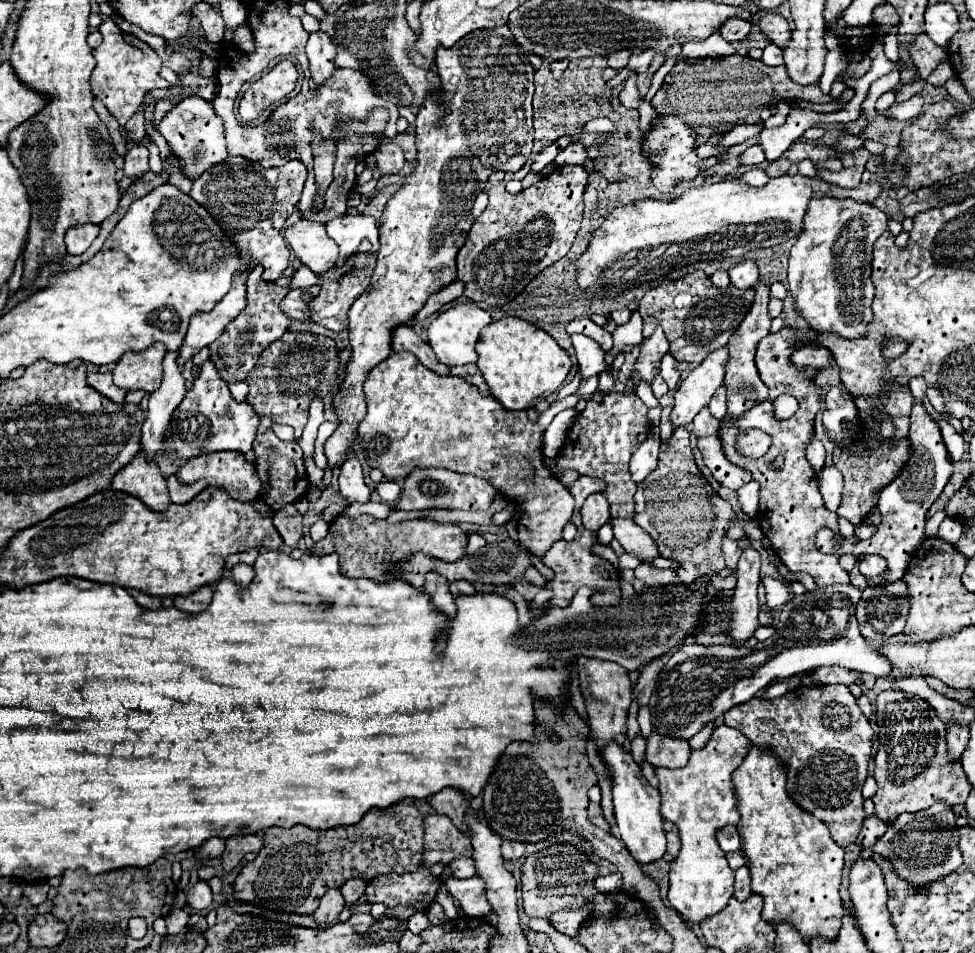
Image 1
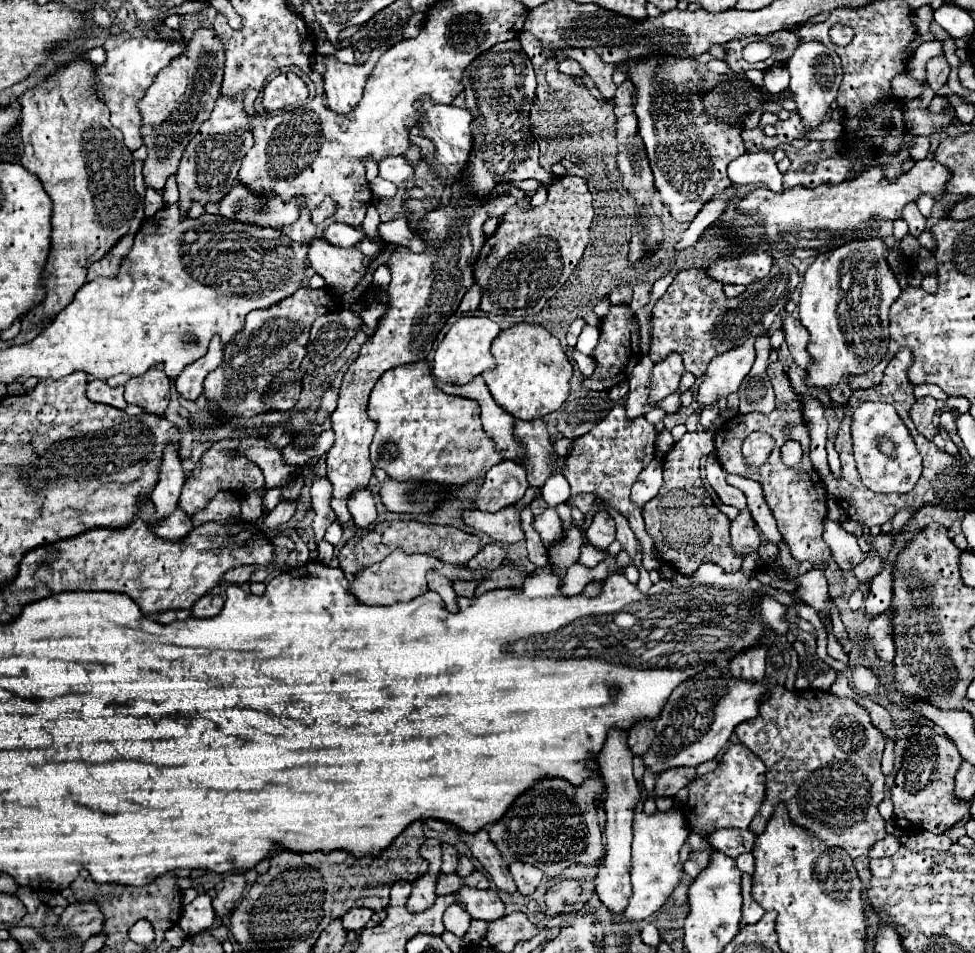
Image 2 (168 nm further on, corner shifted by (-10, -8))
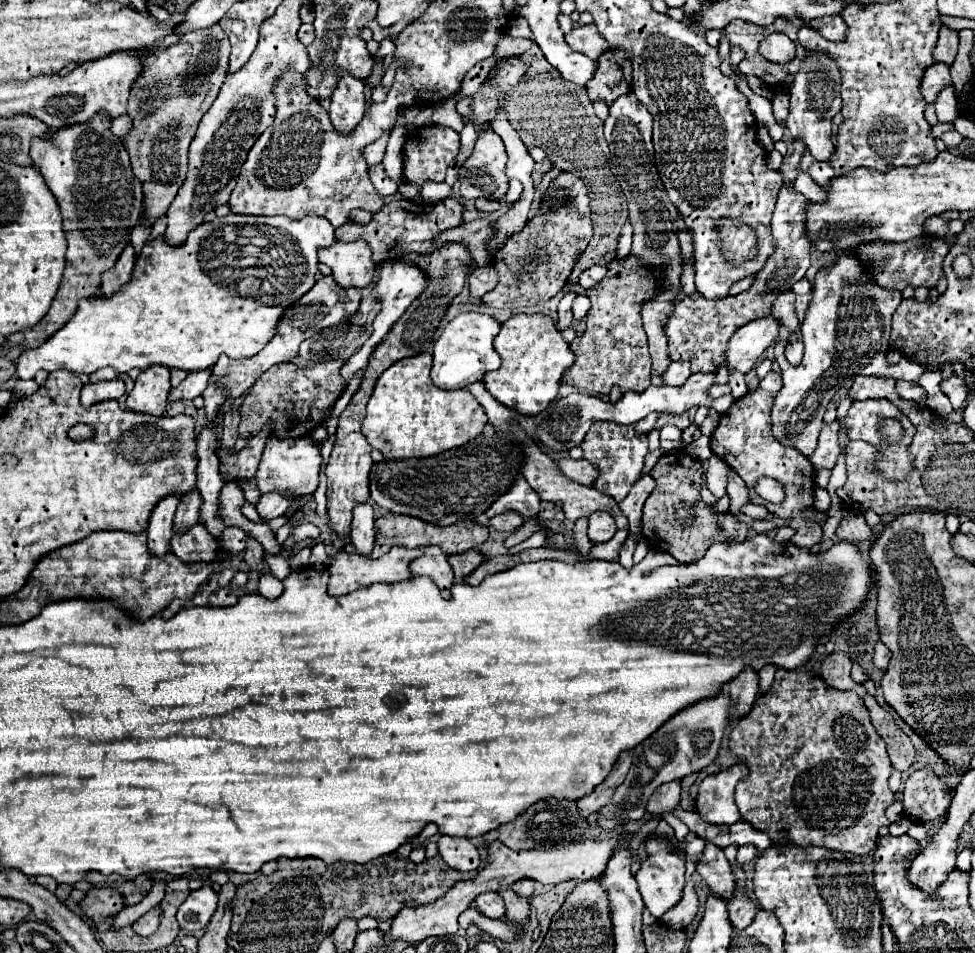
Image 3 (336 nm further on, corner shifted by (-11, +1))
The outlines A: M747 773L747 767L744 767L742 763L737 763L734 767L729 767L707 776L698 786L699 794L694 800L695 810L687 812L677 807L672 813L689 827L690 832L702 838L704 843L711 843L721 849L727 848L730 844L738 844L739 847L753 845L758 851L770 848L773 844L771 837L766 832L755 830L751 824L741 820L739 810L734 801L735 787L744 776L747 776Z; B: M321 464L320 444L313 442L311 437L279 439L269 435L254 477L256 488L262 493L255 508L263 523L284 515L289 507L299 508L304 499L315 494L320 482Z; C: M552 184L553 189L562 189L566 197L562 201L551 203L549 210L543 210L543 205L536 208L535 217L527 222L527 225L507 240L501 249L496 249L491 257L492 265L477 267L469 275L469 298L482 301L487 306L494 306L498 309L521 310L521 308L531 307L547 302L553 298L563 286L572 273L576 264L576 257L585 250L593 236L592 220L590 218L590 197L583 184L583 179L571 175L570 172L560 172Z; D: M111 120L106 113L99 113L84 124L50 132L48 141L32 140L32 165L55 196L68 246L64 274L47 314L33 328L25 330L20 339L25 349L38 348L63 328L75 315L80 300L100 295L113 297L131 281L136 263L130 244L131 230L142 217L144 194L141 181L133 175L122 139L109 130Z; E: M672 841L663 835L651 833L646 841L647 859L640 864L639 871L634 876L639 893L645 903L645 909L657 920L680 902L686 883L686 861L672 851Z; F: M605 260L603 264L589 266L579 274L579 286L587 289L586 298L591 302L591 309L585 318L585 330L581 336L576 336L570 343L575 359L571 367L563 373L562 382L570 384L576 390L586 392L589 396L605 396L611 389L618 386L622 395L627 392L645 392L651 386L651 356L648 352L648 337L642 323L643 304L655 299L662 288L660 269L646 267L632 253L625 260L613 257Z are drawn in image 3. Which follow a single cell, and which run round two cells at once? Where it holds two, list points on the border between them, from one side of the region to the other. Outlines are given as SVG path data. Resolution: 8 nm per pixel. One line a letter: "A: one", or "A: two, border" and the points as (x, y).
A: two, border (694, 811), (704, 821), (715, 824), (729, 824), (740, 820)
B: two, border (262, 494), (278, 491), (286, 496), (300, 496), (303, 499)
C: two, border (492, 265), (498, 275), (498, 282), (479, 300)
D: two, border (129, 242), (122, 249), (114, 264), (101, 276), (100, 294)
E: one
F: two, border (604, 263), (607, 269), (604, 275), (596, 284), (587, 289)

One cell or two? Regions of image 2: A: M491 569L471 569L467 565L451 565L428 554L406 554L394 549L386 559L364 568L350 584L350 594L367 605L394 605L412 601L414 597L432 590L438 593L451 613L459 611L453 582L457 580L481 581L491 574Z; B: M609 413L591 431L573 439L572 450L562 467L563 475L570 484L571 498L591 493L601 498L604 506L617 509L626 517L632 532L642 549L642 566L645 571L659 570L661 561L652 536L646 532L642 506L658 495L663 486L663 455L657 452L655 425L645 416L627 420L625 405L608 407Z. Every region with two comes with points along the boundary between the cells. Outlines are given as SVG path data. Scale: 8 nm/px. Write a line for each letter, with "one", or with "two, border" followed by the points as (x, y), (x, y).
A: two, border (452, 582), (445, 575), (435, 570), (430, 570), (426, 574), (426, 582), (429, 589)
B: two, border (658, 453), (637, 475), (630, 489), (629, 497), (641, 507)

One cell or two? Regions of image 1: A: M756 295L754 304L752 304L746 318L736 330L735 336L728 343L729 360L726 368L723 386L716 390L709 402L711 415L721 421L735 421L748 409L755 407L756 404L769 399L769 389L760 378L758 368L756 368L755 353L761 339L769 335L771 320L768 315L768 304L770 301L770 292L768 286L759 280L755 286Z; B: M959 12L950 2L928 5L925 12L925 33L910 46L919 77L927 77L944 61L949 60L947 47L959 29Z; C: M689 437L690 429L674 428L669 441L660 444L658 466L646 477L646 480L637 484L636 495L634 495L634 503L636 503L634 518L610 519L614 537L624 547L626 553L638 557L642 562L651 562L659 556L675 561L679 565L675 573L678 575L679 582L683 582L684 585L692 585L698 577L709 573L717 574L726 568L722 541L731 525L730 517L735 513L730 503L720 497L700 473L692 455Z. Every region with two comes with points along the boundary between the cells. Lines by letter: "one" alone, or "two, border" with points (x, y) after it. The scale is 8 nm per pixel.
A: two, border (723, 385), (726, 390), (725, 418)
B: two, border (925, 31), (934, 42), (946, 48)
C: two, border (633, 519), (653, 541), (659, 555)

